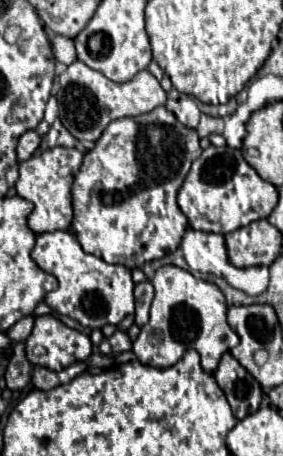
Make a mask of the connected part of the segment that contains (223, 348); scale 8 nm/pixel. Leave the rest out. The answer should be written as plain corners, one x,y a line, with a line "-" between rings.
164,265
156,271
152,285
156,297
150,309
150,321
140,329
138,339
134,341
134,355
140,363
152,365
156,369
168,369
186,353
186,349
196,349
202,359
202,369
214,373
220,363
220,357
230,351
228,343
236,343
238,337
226,323
226,299
216,283
196,279
190,271
184,271
176,265

